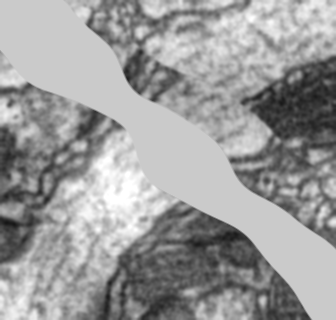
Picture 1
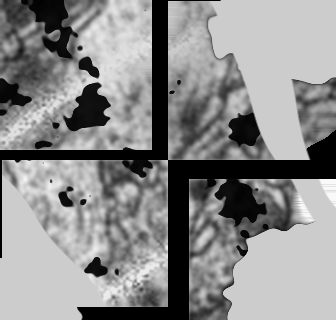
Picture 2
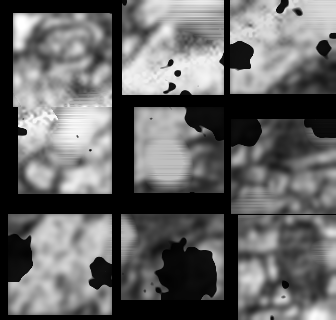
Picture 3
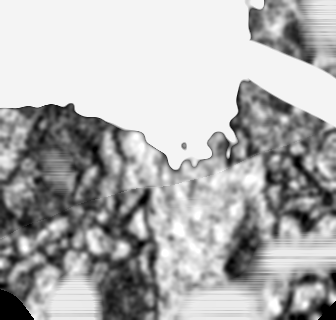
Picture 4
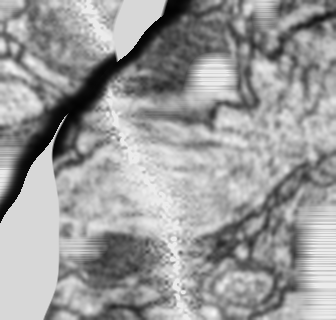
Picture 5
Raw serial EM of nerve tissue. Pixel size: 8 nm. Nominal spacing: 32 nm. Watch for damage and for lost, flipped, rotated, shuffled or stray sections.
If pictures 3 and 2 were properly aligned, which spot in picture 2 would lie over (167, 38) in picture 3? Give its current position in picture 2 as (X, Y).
(210, 95)

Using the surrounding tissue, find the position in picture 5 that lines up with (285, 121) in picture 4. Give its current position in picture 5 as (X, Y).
(285, 254)

